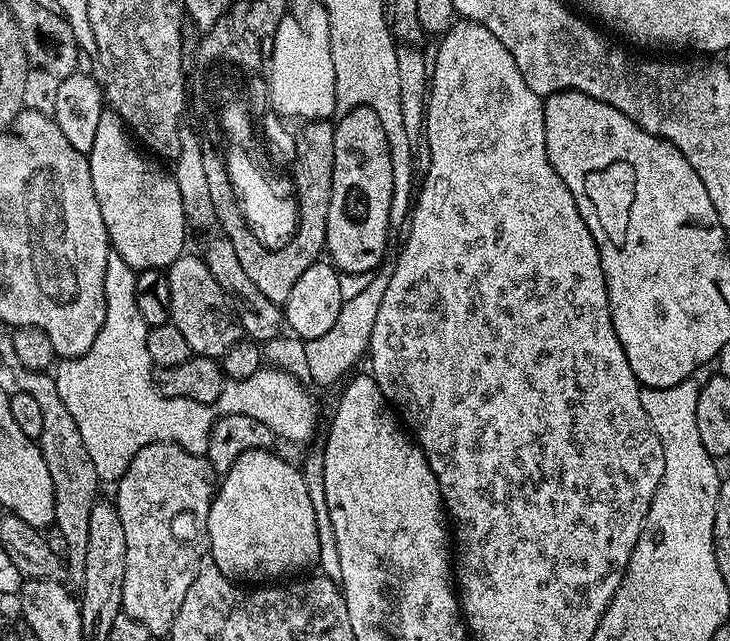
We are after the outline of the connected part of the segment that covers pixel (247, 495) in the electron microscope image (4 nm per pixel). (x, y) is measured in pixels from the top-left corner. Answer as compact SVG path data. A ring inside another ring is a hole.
M256 448L254 451L243 452L227 472L223 473L216 489L216 496L210 506L210 518L208 519L208 546L218 570L226 574L226 578L237 582L276 582L279 576L288 576L291 572L300 572L303 568L315 565L319 558L319 534L318 522L315 521L314 505L310 500L309 491L306 488L303 471L296 468L288 460L283 460L280 456L275 456L275 451L266 448Z

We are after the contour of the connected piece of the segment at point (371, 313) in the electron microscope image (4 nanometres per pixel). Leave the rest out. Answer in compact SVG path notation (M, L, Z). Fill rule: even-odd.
M395 263L380 265L373 275L372 281L362 294L345 300L338 320L322 338L305 341L306 361L310 380L322 386L328 386L338 381L346 372L351 373L358 360L367 355L370 335L373 334L375 319L378 318L379 307L390 284L390 278L396 269Z

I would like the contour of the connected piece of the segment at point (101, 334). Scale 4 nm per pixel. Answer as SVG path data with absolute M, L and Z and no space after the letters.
M109 255L104 279L106 322L102 322L102 330L98 330L98 338L94 338L94 346L90 346L86 354L75 360L64 360L54 372L58 394L62 397L62 402L66 402L66 410L70 410L74 422L78 422L82 442L86 442L86 450L101 481L119 481L120 475L128 469L138 452L151 444L177 444L182 446L182 450L195 456L205 455L217 419L230 414L246 414L257 422L266 422L266 426L270 426L276 437L281 441L289 440L292 444L304 444L315 434L316 419L320 416L315 398L304 389L306 387L301 381L275 366L260 367L252 378L245 381L228 380L213 405L162 395L152 381L154 365L147 349L149 327L146 322L142 322L142 314L138 314L138 304L134 302L137 275L137 269L122 262L120 256Z

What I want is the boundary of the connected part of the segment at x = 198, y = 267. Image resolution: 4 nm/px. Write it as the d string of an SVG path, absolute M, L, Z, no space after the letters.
M203 255L181 256L166 270L170 282L170 323L186 338L192 354L223 358L242 340L242 329L234 315L230 297L214 282L214 274L204 265Z

